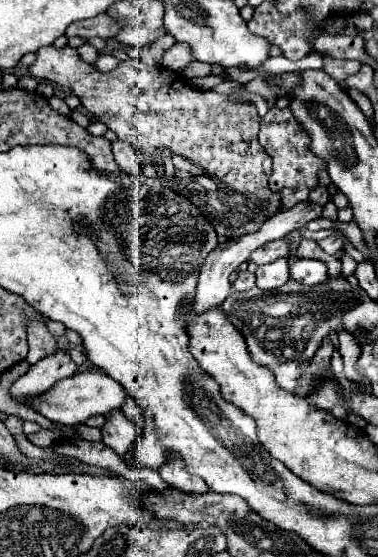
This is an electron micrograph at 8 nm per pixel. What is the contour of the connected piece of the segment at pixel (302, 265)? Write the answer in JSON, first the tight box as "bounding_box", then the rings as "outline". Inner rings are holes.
{"bounding_box":[291,258,329,286],"outline":[[[301,258],[291,266],[291,278],[295,278],[301,284],[313,286],[313,284],[323,284],[329,274],[325,262],[317,258]]]}

